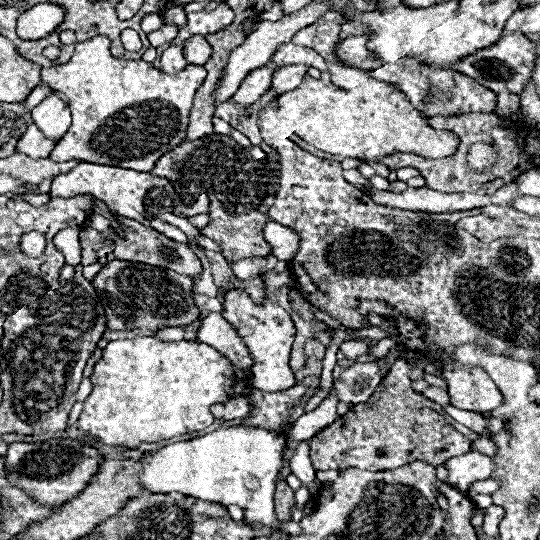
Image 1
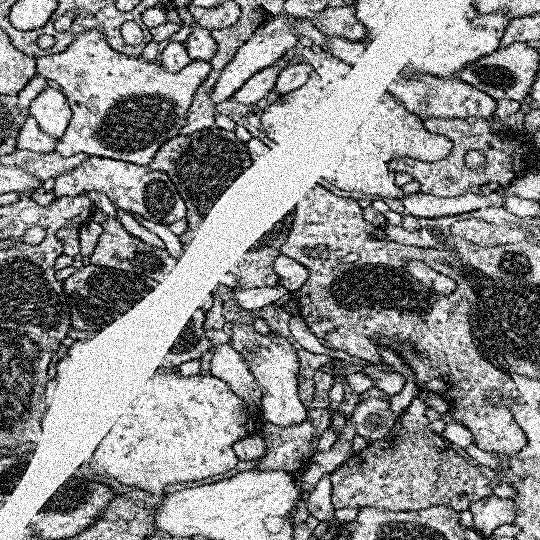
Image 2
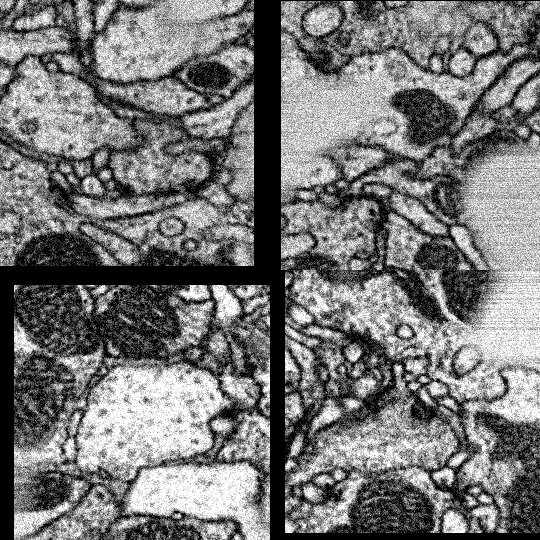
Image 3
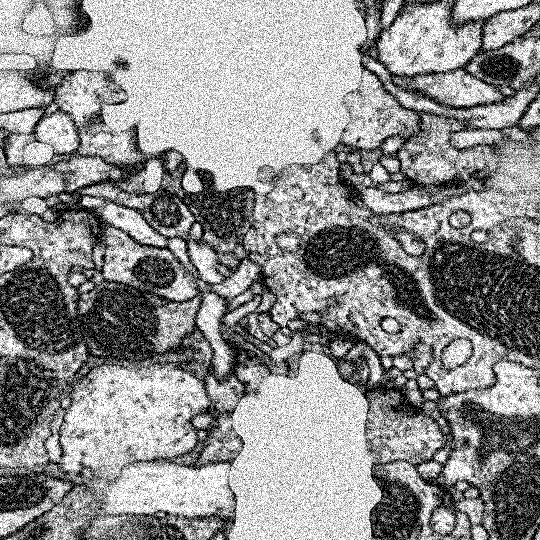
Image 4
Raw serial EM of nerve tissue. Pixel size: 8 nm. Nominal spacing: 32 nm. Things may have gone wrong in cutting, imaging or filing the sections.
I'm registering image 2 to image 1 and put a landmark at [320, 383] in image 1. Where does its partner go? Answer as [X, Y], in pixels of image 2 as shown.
[331, 416]

